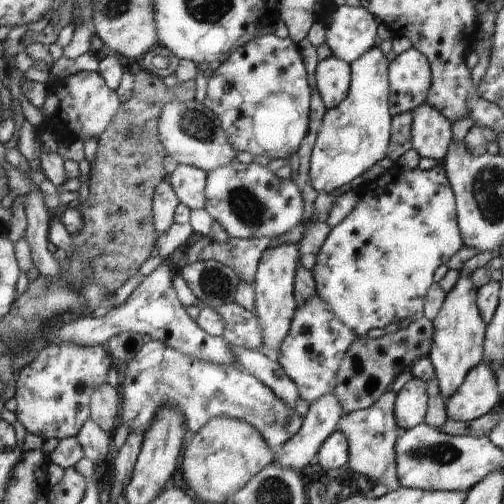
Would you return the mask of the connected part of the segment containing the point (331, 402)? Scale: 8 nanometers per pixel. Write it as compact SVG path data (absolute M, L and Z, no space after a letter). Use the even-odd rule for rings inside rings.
M334 393L309 406L306 417L302 418L302 428L282 446L280 456L274 465L284 469L302 471L317 457L322 444L336 431L344 410Z

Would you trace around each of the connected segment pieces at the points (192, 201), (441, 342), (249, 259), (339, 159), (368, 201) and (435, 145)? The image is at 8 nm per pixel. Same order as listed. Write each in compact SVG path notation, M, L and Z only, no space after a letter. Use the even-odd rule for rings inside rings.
M180 165L168 179L175 194L180 198L180 204L190 210L205 208L207 173L204 170Z
M470 275L461 276L457 286L446 296L440 312L433 321L434 337L429 353L435 377L443 399L450 399L463 386L468 374L485 360L484 332L487 332L486 320L476 308L476 288Z
M268 238L260 239L229 239L228 243L213 240L202 252L199 260L213 259L232 268L240 281L255 284L258 264L262 254L271 246Z
M377 47L351 66L351 87L347 99L335 108L328 109L324 116L314 149L309 161L309 184L315 195L329 194L341 186L352 182L370 170L377 162L383 160L388 153L392 135L392 108L388 108L388 60Z
M438 164L435 168L422 171L420 168L413 169L412 171L399 170L394 180L390 180L385 184L376 183L372 186L373 192L366 194L360 198L358 205L338 226L332 228L330 235L322 244L320 253L317 257L316 265L312 270L313 278L316 284L316 292L329 304L335 315L338 316L342 322L351 328L358 337L367 336L369 330L374 328L381 328L390 323L398 323L400 320L410 320L411 322L420 318L422 315L422 306L427 291L434 283L434 275L439 266L447 264L450 258L459 252L465 245L463 244L463 236L460 235L458 227L458 210L456 204L456 195L451 186L451 182L447 176L447 170L442 164Z
M428 104L421 105L413 112L411 142L420 157L444 160L452 146L452 126L438 110Z

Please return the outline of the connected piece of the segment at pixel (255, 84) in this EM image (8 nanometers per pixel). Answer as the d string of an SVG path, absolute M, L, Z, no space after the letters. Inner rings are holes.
M270 32L231 53L228 60L210 76L203 104L215 112L237 151L249 152L254 157L267 154L271 159L288 159L298 150L308 132L310 96L312 90L308 84L308 74L294 40L289 37L282 40Z

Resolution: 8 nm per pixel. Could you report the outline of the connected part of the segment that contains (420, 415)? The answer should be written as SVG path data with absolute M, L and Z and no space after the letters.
M413 377L396 394L394 415L397 426L404 432L425 423L429 408L427 382Z

